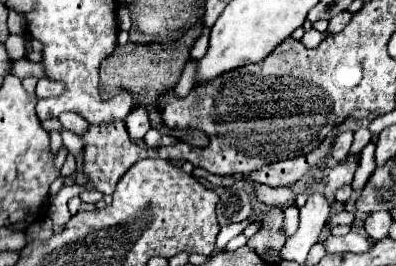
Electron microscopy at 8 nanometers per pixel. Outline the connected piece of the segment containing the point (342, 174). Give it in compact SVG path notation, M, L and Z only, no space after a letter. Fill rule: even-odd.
M348 155L342 163L338 163L336 167L328 169L328 177L326 177L326 183L324 183L324 195L330 203L334 203L334 191L338 187L344 187L344 185L350 185L352 183L352 177L354 177L354 171L358 167L358 157L356 155Z

